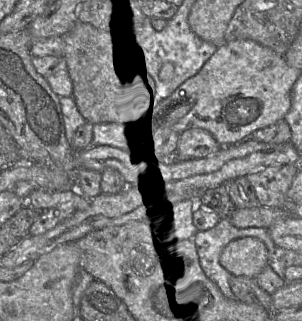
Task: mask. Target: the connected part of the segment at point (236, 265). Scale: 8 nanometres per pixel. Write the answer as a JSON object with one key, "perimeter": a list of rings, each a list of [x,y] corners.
{"perimeter":[[[243,237],[229,242],[223,248],[219,261],[233,276],[256,278],[268,265],[269,253],[259,239]]]}

